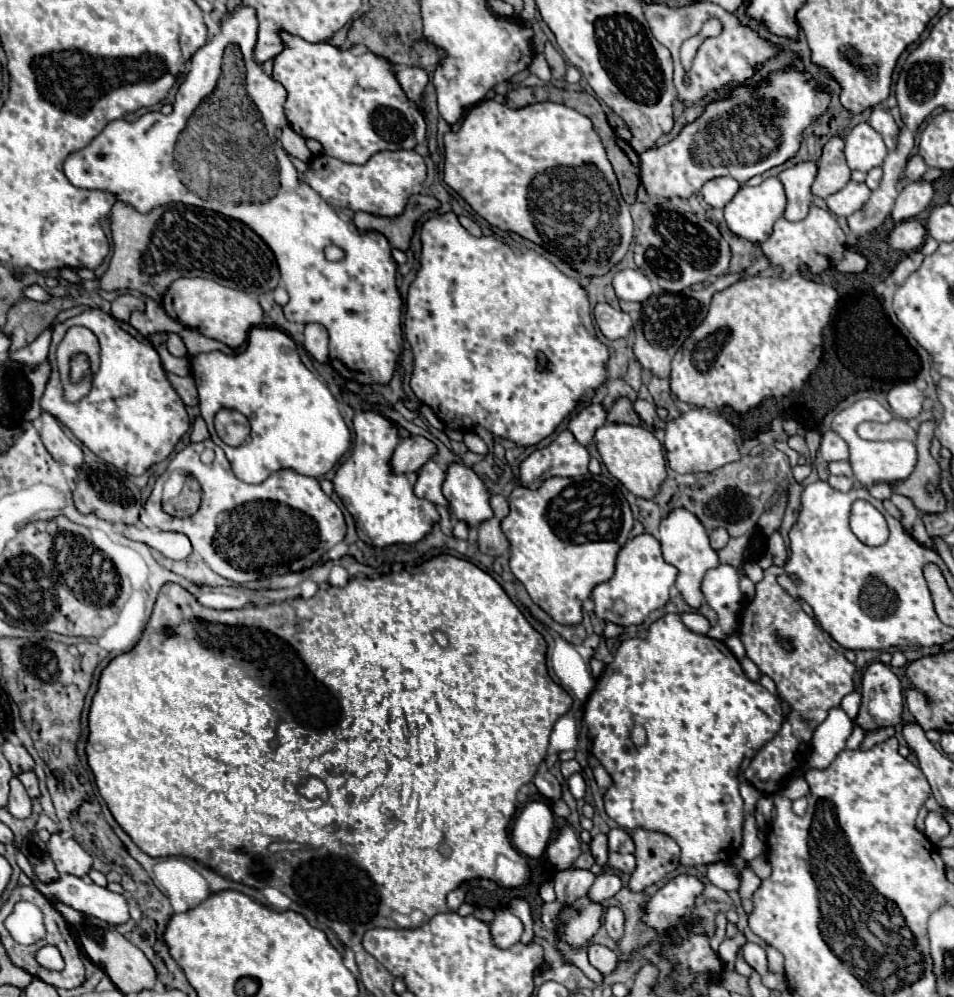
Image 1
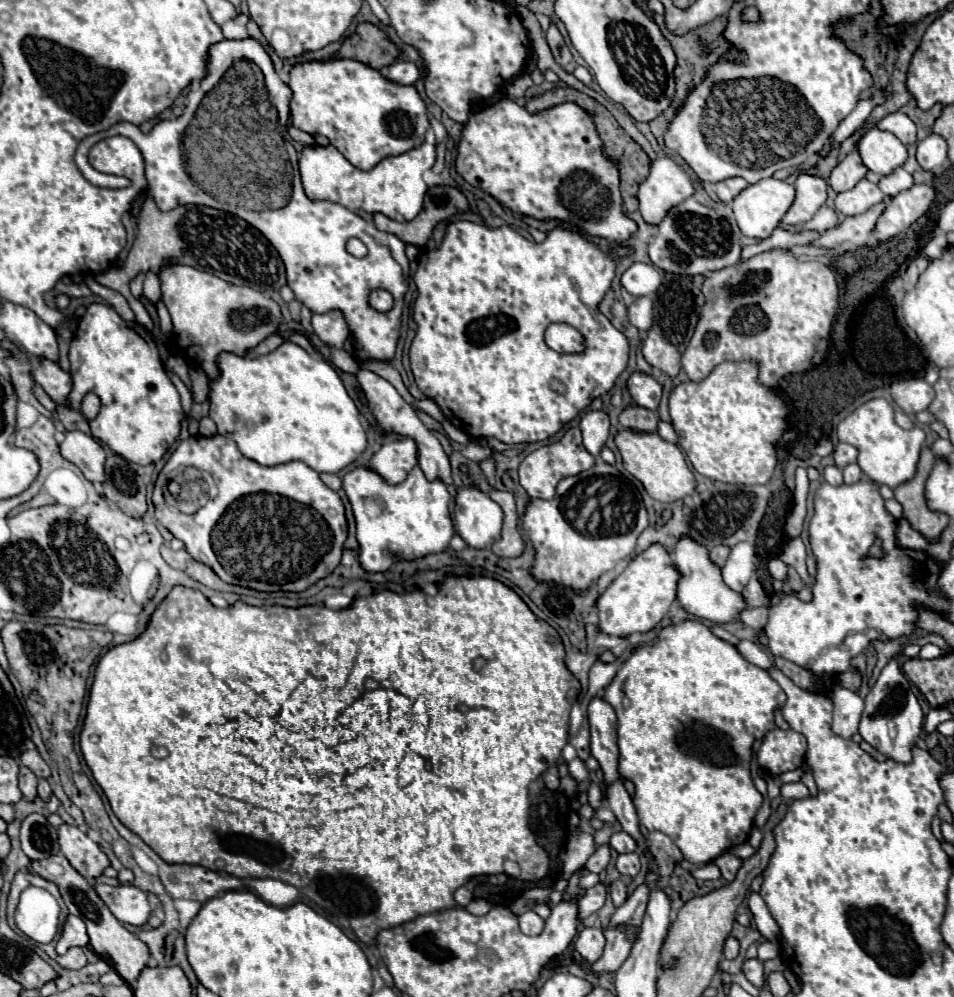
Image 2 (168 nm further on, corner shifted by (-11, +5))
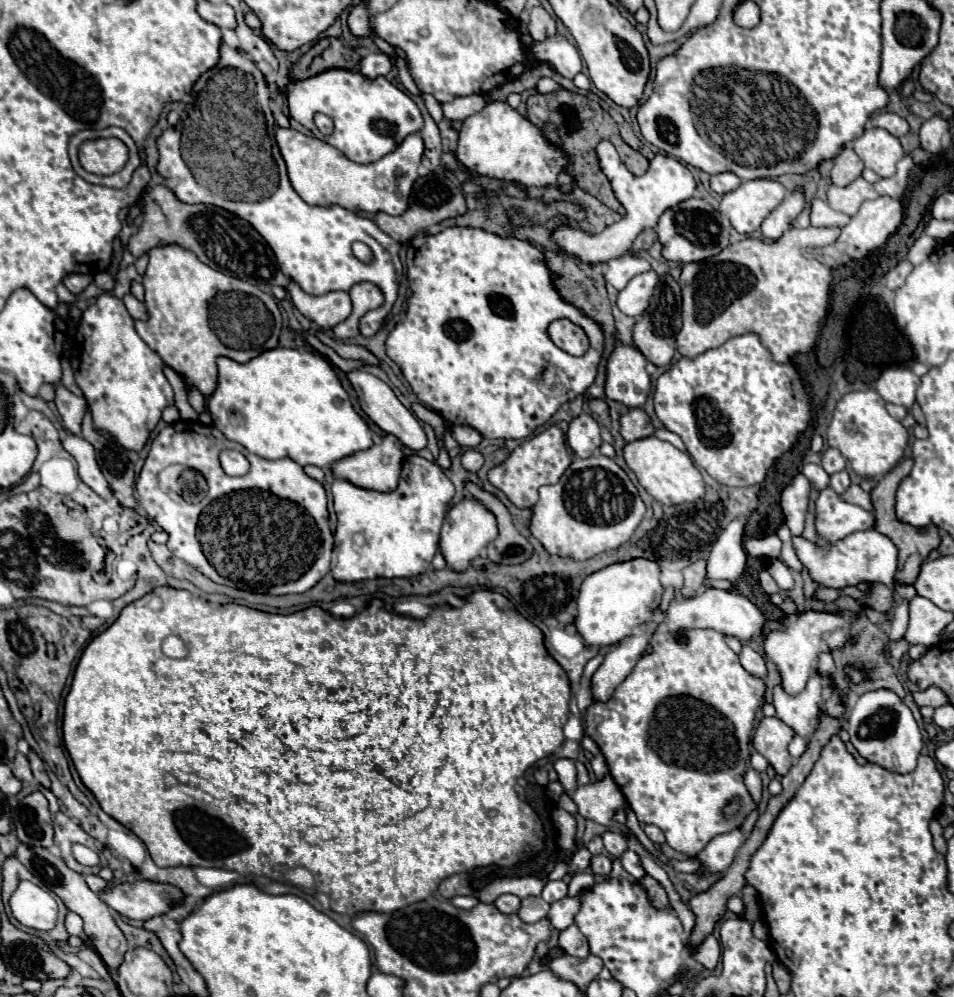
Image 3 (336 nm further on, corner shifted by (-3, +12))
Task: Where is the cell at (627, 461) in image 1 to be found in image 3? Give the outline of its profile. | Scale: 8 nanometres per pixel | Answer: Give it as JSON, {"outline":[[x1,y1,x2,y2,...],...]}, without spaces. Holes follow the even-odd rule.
{"outline":[[644,437,624,445,624,459,628,467,638,477,640,485,660,503,676,505,684,501,696,501,704,497,704,481,700,471,694,467,688,453,678,451,674,445,658,439,658,437]]}

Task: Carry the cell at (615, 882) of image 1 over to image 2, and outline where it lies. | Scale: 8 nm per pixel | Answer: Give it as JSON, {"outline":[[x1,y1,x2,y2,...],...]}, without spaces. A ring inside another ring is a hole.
{"outline":[[596,884,592,888,588,888,582,896,582,900,578,900,578,918,584,920,590,914,594,914,596,910,600,910,604,906,606,900,606,886,604,884]]}

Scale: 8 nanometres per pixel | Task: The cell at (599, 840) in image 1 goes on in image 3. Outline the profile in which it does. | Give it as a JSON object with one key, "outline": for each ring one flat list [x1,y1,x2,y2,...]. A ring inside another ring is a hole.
{"outline":[[580,847,580,849,574,853,572,861,570,861,570,869,572,869,572,871,586,871,586,869,590,867,590,859,592,859,592,853,590,853,586,847]]}

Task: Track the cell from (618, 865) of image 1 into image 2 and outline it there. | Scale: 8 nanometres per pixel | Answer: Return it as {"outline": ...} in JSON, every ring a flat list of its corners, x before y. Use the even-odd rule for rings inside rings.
{"outline":[[636,852,632,854,620,854,618,860,616,860,616,868,620,874,626,874,626,876,636,876,642,868,642,862,640,862,640,856]]}

